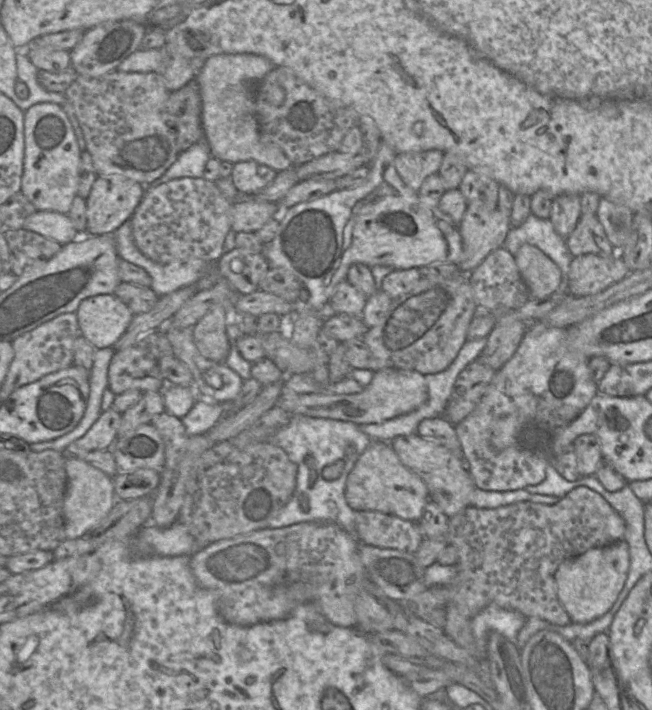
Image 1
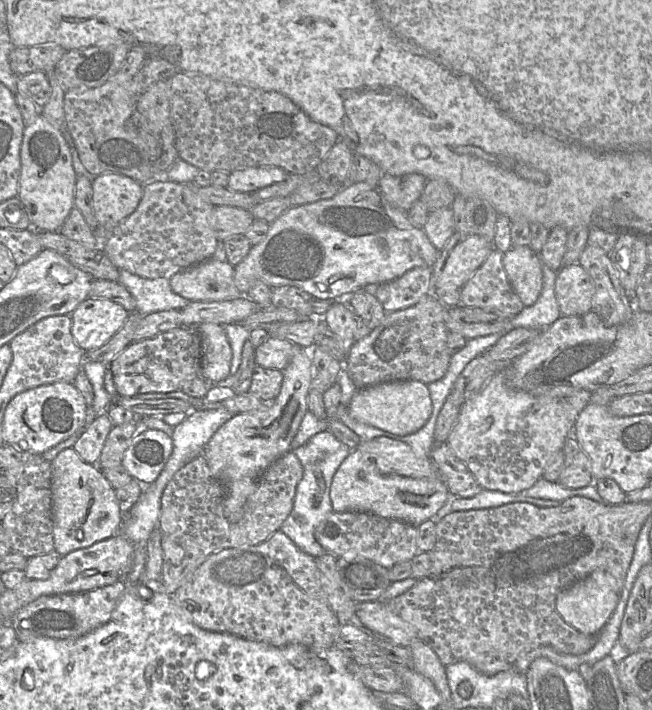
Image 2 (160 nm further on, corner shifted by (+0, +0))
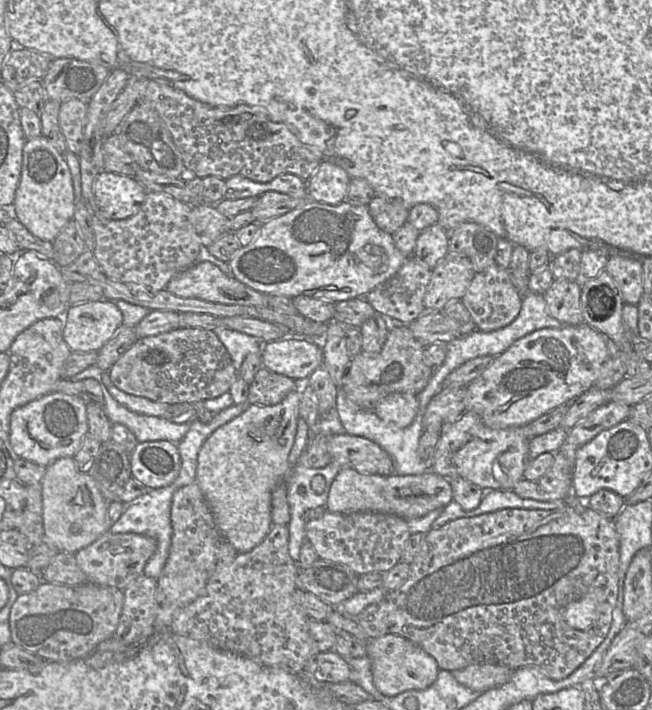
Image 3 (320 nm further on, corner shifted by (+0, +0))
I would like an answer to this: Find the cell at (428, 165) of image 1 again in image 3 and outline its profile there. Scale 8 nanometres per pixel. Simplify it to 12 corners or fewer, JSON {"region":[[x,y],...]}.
{"region":[[378,195],[368,204],[375,224],[389,234],[407,221],[400,199]]}

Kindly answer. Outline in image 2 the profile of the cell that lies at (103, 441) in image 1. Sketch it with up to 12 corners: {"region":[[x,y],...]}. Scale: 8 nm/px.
{"region":[[102,412],[73,446],[87,463],[97,465],[113,427]]}

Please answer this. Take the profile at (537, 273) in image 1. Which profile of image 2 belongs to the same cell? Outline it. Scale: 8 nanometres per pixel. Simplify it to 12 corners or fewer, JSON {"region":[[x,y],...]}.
{"region":[[530,246],[504,253],[507,278],[524,306],[543,286],[543,263]]}

